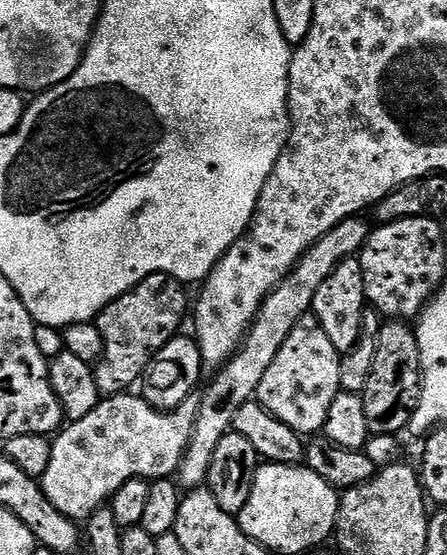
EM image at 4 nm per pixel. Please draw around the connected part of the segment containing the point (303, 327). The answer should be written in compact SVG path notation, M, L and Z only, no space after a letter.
M305 316L298 320L294 332L286 336L286 344L278 348L278 356L274 356L270 368L266 368L266 376L262 376L262 384L258 384L255 401L261 402L268 411L282 424L294 428L301 436L316 436L326 424L326 412L340 389L340 359L342 355L330 344L326 332L318 324L318 320Z

